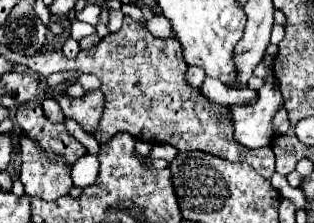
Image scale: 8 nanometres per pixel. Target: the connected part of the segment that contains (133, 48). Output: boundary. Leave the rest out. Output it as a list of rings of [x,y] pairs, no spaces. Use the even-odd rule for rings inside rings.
[[[125,17],[119,33],[109,33],[95,47],[79,51],[75,61],[67,61],[61,51],[47,51],[27,57],[25,65],[39,75],[51,75],[69,69],[97,75],[103,83],[101,91],[107,105],[105,139],[111,139],[115,133],[125,131],[131,133],[135,139],[141,137],[141,141],[175,145],[179,151],[203,151],[231,163],[247,161],[259,175],[271,179],[271,175],[275,173],[275,155],[271,147],[249,149],[237,143],[233,139],[229,107],[211,103],[199,89],[193,89],[185,79],[187,63],[183,59],[181,45],[175,43],[175,49],[171,51],[169,39],[167,53],[165,43],[167,41],[159,41],[157,47],[157,39],[153,35],[141,35],[141,27]],[[125,35],[133,35],[133,43]]]

